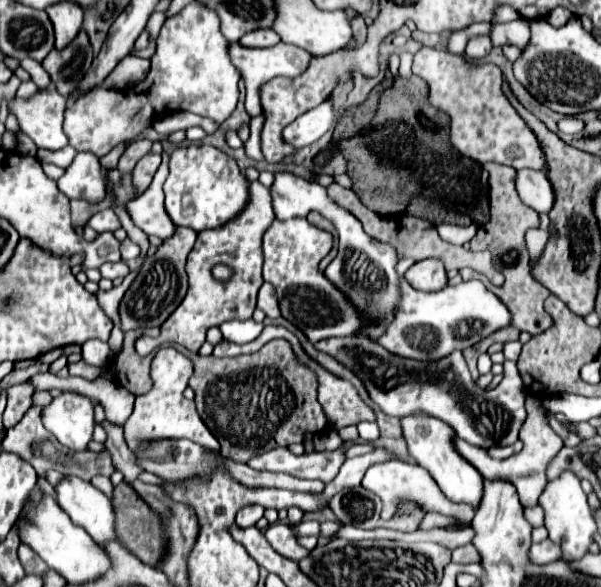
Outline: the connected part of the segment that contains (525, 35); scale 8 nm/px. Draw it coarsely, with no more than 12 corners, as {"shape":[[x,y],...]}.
{"shape":[[528,19],[492,23],[494,45],[514,43],[522,49],[530,39]]}

